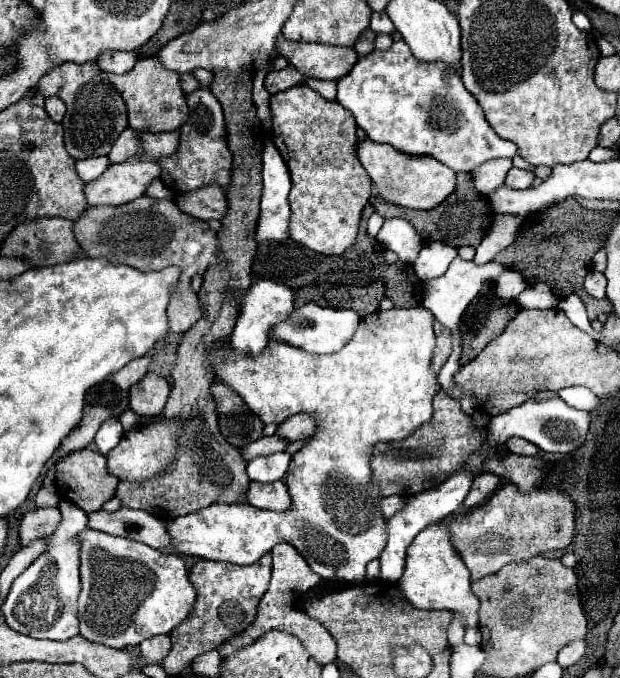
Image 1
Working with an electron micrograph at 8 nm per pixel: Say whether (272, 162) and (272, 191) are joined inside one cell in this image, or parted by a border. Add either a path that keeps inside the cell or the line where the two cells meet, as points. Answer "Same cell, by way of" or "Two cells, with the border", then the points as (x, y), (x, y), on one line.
Same cell, by way of (278, 181)

